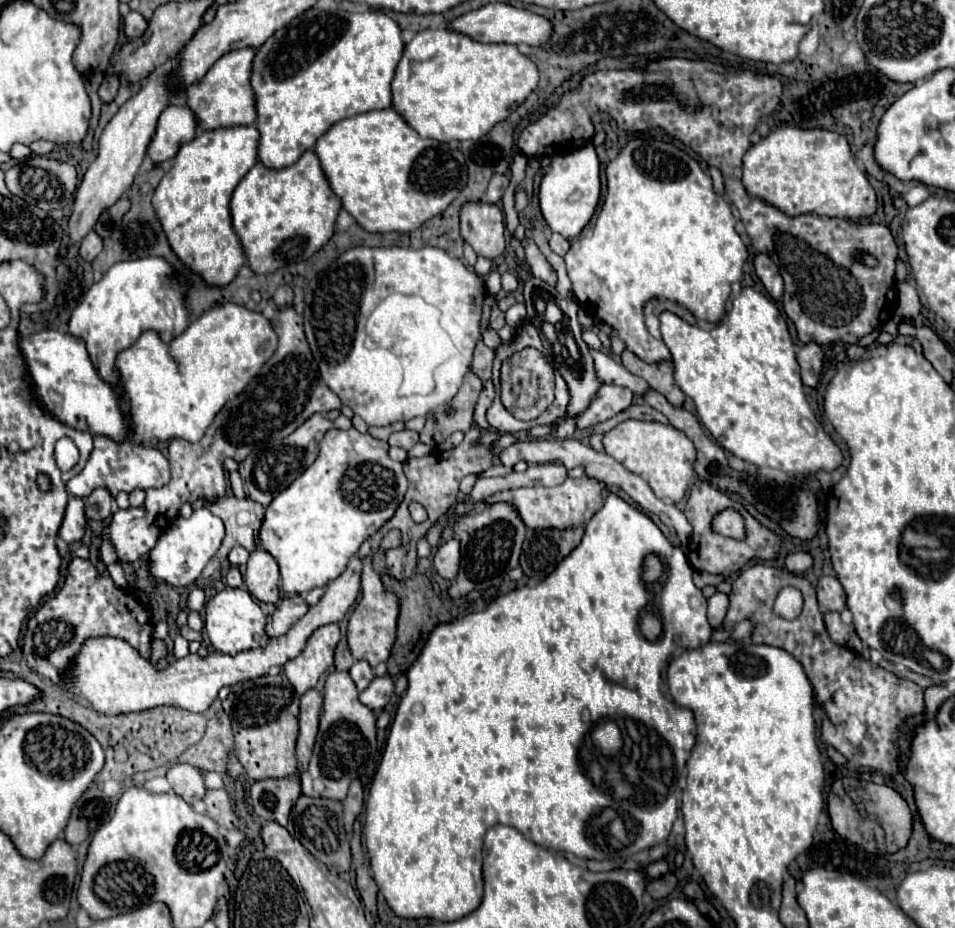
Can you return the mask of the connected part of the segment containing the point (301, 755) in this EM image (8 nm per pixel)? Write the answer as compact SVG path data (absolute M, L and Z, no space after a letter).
M310 689L306 695L302 695L300 703L300 735L296 745L296 755L300 769L306 771L310 763L310 755L314 749L314 739L318 733L318 717L322 709L322 695L316 689Z

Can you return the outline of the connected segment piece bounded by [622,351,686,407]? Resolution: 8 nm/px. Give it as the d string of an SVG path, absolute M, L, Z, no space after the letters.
M624 351L624 353L622 353L622 363L624 363L624 367L626 367L630 373L642 377L654 391L662 393L664 397L670 397L672 391L674 391L674 401L670 399L672 405L680 407L680 405L684 403L686 395L682 393L682 389L680 389L676 383L674 383L674 387L672 387L672 375L674 375L672 363L644 363L642 359L638 359L638 357L636 357L634 353L630 353L630 351Z

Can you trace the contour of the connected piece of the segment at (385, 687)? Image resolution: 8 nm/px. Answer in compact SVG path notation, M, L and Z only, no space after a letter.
M376 677L368 689L360 693L360 701L372 711L382 711L394 693L394 681L390 677Z

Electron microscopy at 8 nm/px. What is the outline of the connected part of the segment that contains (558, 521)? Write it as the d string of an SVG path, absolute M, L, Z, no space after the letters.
M590 477L566 479L556 487L528 487L528 489L510 489L504 493L494 493L494 497L486 497L486 505L492 503L510 503L516 513L522 517L522 523L528 529L576 529L578 525L586 525L590 517L602 507L602 487L598 481Z

